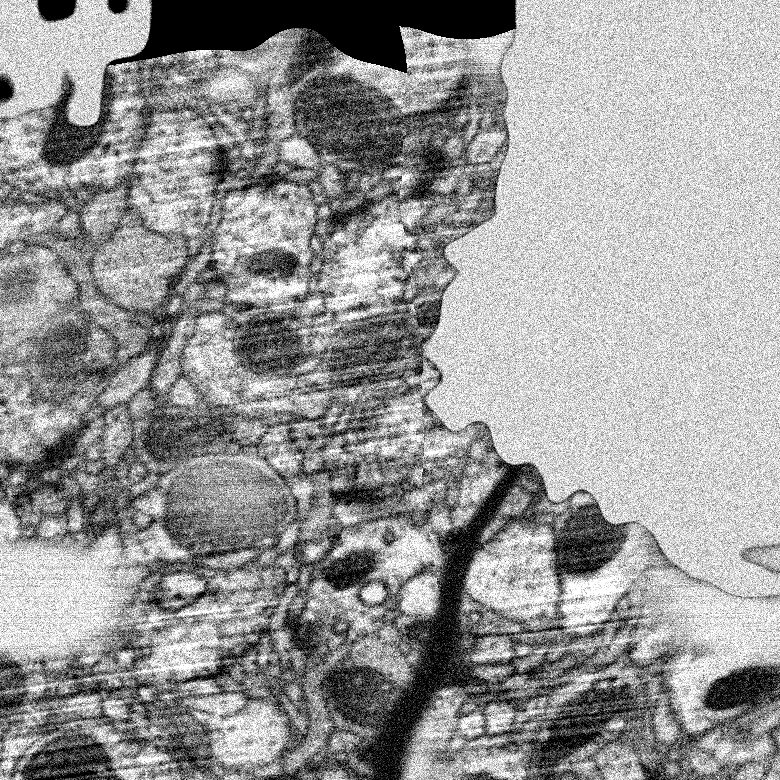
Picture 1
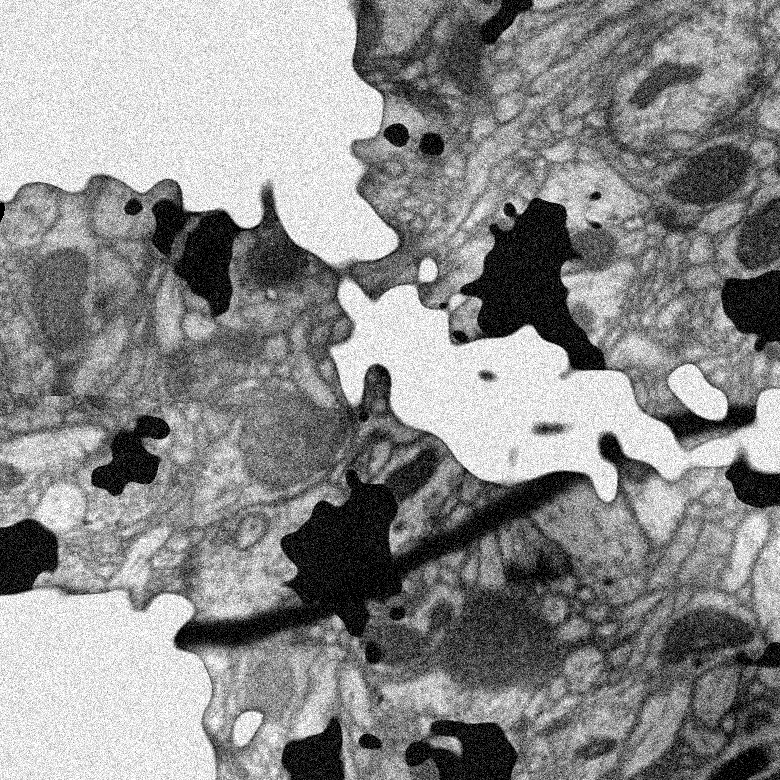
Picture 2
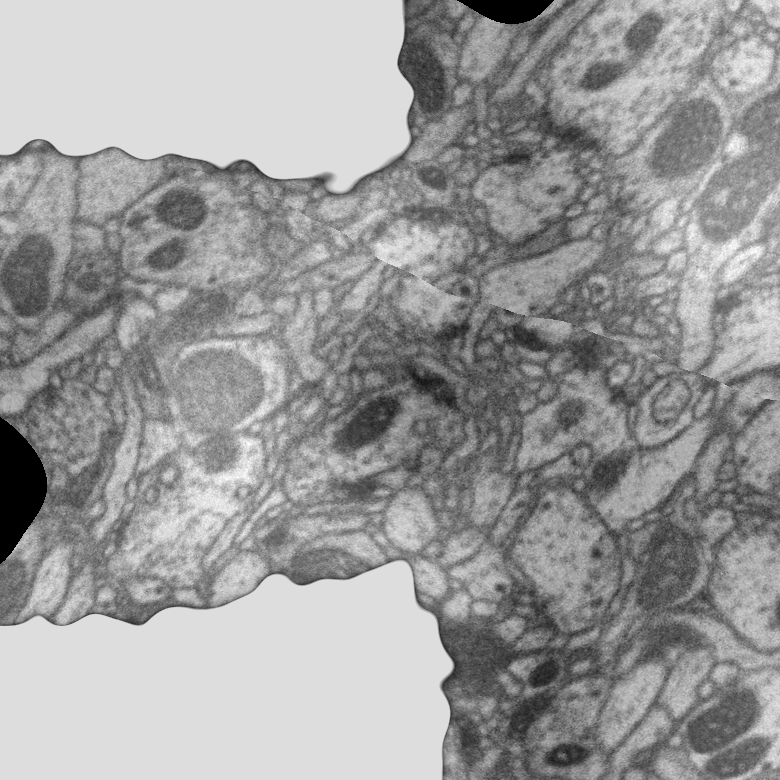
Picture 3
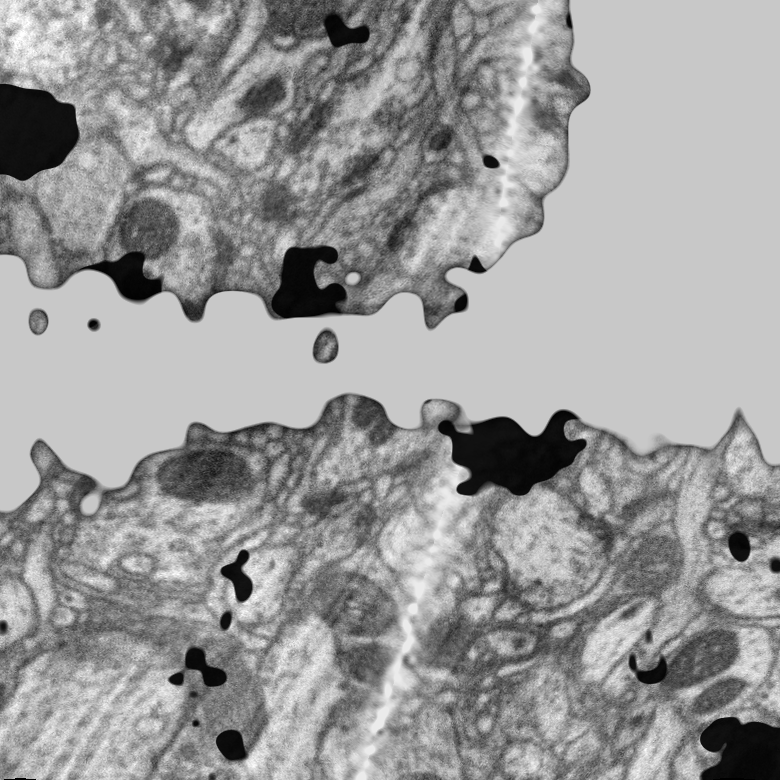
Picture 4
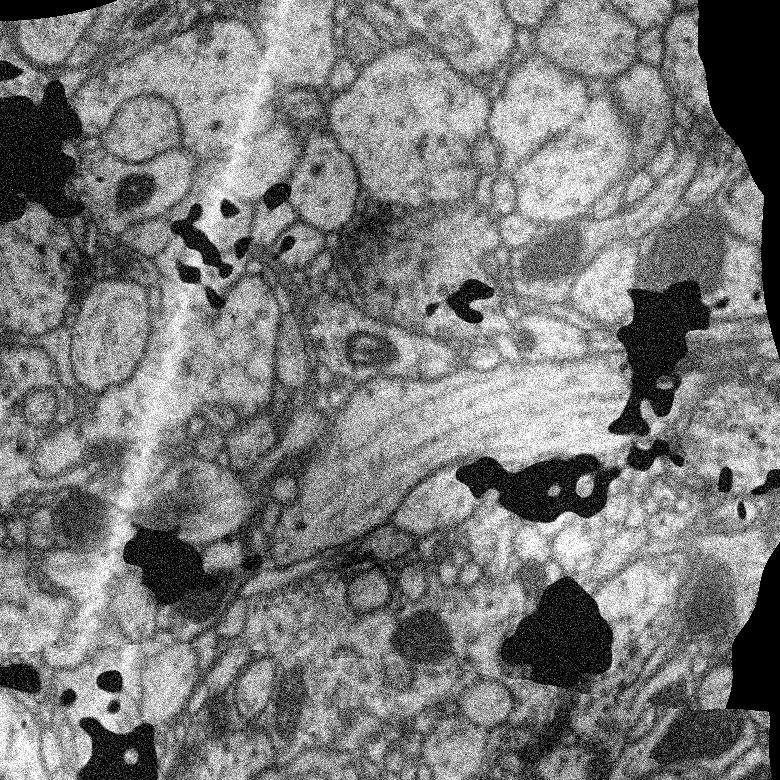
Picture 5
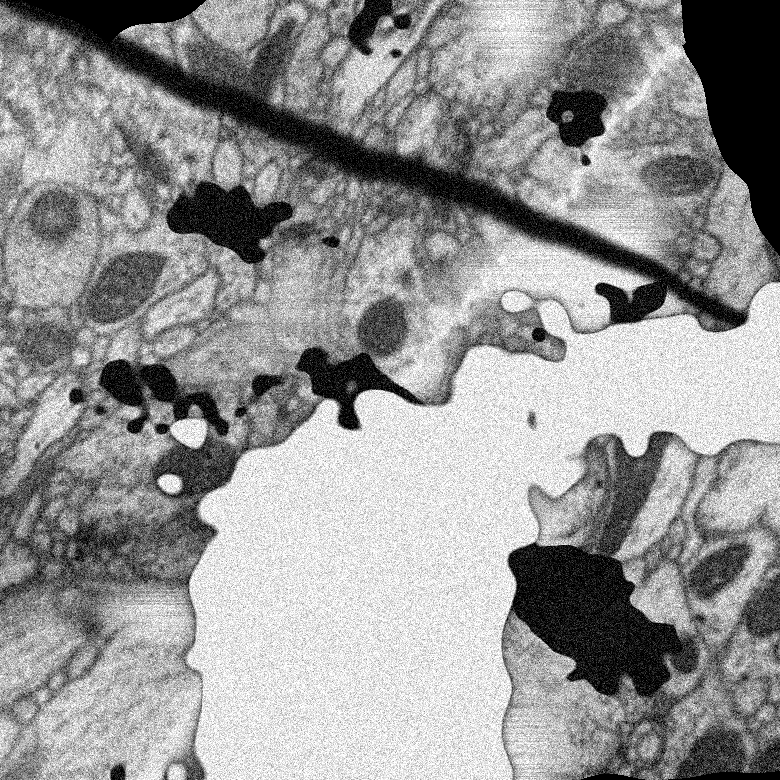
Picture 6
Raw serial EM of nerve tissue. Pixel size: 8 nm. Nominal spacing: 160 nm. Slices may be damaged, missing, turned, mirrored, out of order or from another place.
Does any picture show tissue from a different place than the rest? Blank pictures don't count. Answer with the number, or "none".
5

